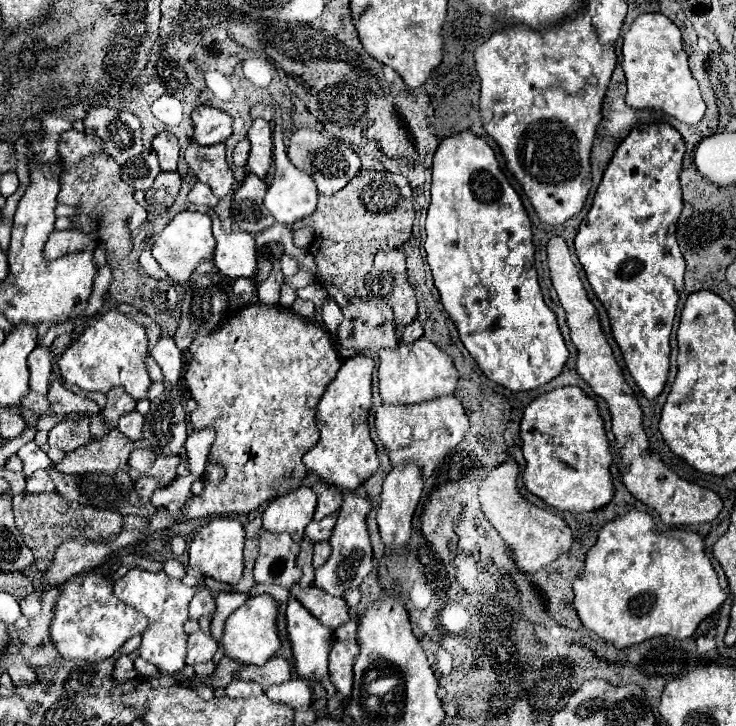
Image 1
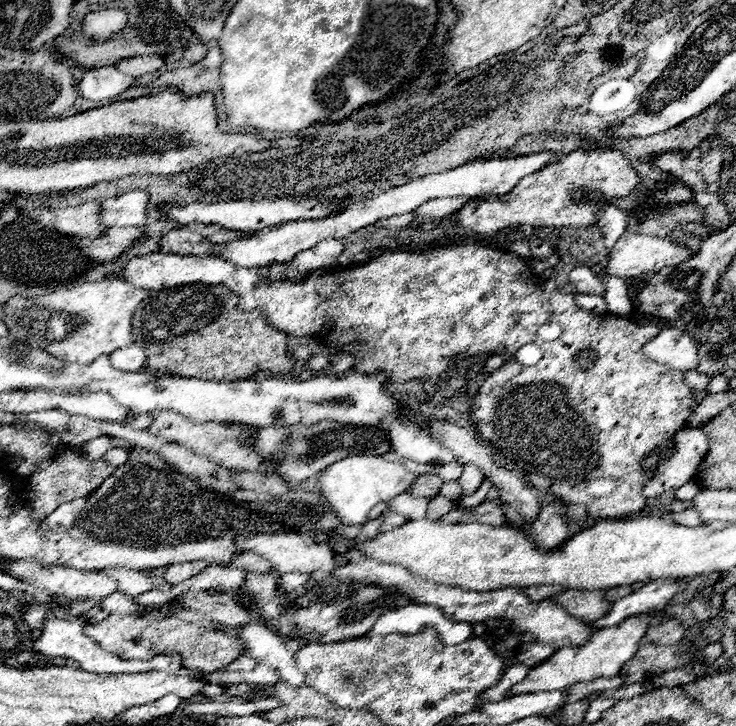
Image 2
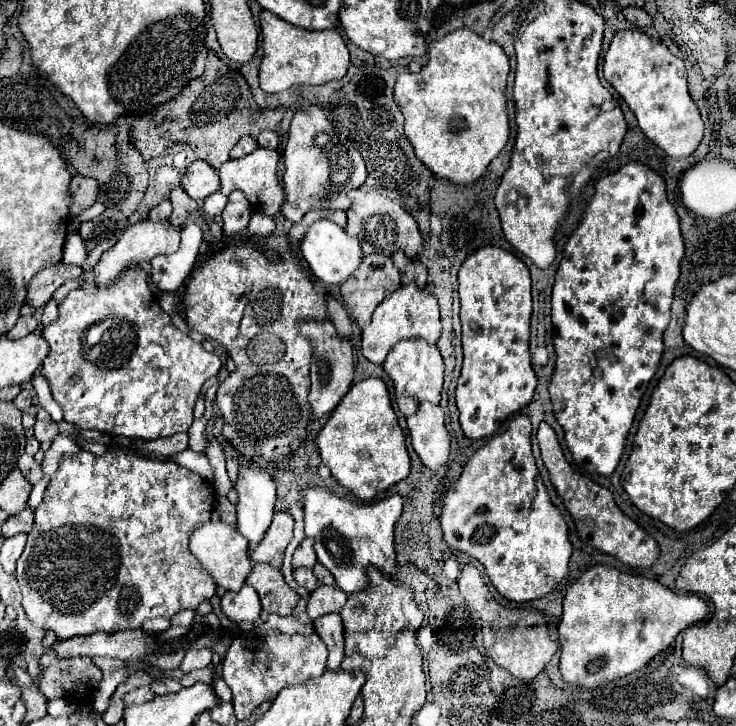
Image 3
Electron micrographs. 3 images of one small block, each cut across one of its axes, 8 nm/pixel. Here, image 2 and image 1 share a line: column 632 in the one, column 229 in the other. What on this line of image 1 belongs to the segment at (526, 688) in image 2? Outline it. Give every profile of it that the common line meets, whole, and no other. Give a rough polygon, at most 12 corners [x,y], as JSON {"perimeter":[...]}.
{"perimeter":[[250,596],[226,620],[224,654],[264,664],[282,646],[278,602]]}

